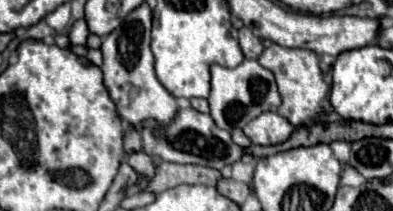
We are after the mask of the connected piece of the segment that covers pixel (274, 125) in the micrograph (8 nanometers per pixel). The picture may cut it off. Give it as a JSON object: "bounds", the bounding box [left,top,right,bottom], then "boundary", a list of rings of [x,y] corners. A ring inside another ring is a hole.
{"bounds":[244,112,294,146],"boundary":[[[264,112],[244,126],[244,134],[250,138],[250,142],[262,146],[280,144],[288,140],[292,130],[294,126],[276,112]]]}

